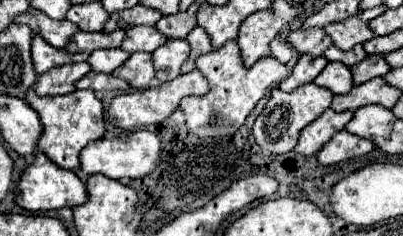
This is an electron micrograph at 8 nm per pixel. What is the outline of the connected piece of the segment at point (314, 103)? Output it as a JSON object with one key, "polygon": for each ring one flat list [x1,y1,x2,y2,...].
{"polygon":[[314,83,302,85,302,87,298,87,298,89,292,91,292,93,284,93,284,91,280,91,280,89,274,89,270,101,268,101,266,107,264,107,264,111,262,111,262,113,258,115,258,119,254,121,252,135,254,135,256,143,258,143,264,151,268,151,268,153,272,153,272,155,282,155,282,153,294,151,302,127,306,127,306,125,310,125,314,119,318,119,318,117,322,115,322,111,330,107,332,99,334,99,334,93,332,93,332,91,324,91,324,87,318,87,318,85,314,85]]}

